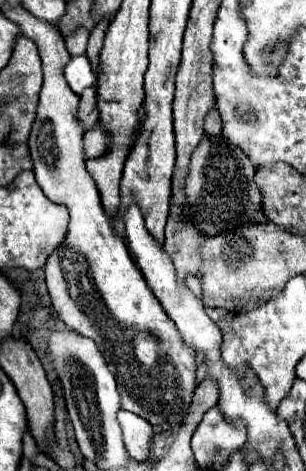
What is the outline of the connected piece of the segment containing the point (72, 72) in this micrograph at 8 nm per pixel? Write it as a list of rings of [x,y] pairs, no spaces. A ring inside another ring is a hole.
[[[82,54],[82,56],[74,56],[68,66],[66,66],[66,80],[68,80],[68,86],[82,94],[84,88],[96,84],[96,74],[92,72],[90,68],[90,60]]]

